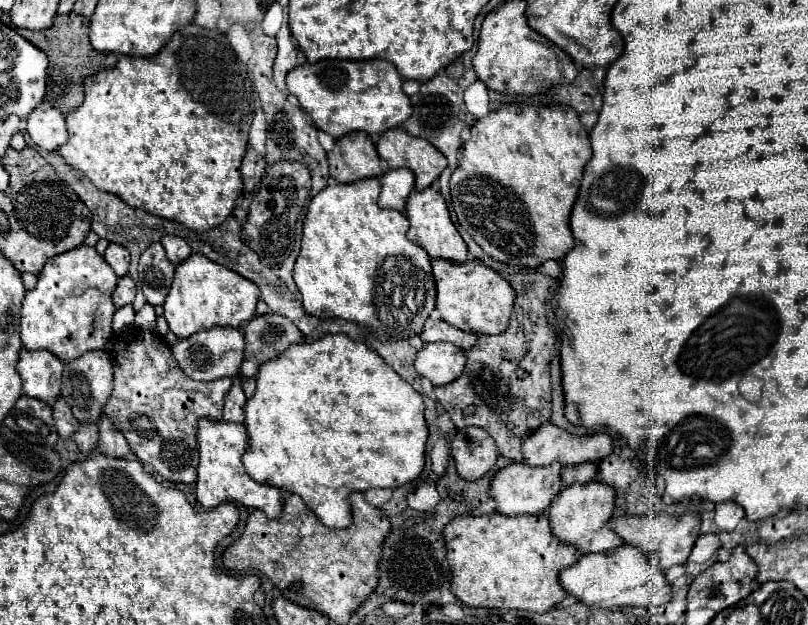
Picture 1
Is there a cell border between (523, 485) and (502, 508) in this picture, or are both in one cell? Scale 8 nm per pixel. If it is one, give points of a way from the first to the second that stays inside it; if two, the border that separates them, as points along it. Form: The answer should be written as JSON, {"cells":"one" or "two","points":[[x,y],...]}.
{"cells":"one","points":[[510,504]]}

